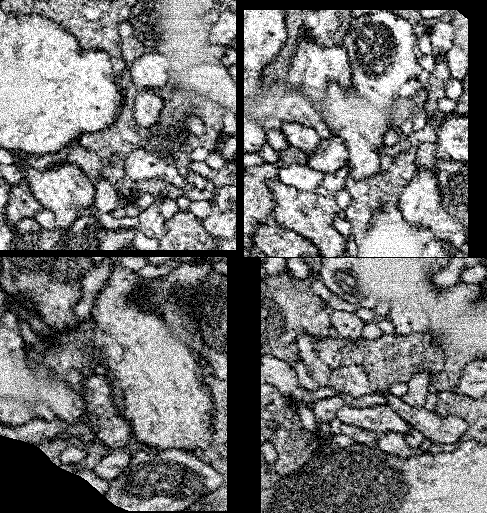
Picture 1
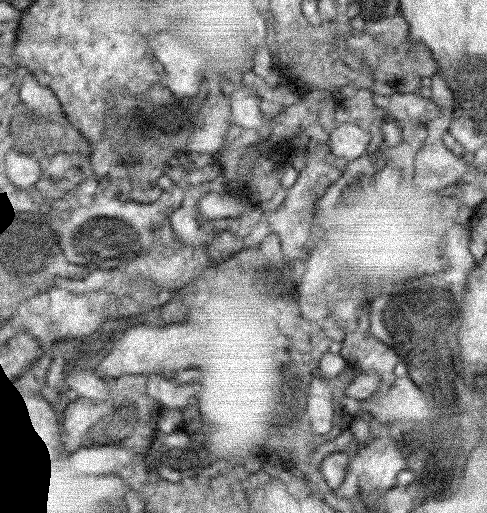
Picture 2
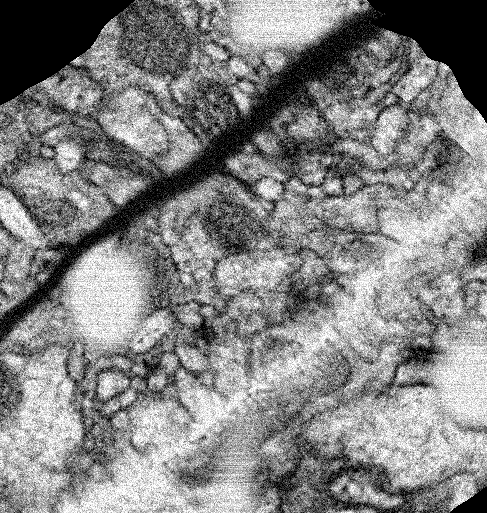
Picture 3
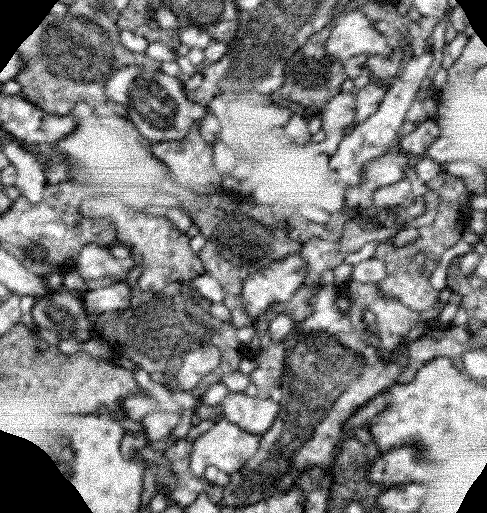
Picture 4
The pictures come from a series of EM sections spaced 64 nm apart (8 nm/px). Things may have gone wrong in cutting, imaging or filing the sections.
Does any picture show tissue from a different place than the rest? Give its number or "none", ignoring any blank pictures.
none

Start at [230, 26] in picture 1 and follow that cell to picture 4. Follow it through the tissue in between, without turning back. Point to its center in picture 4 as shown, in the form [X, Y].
[94, 262]

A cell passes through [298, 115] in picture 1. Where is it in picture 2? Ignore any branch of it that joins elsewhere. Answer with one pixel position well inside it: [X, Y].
[176, 311]

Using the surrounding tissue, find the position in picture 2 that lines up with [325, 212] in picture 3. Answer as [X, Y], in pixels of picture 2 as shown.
[303, 197]

